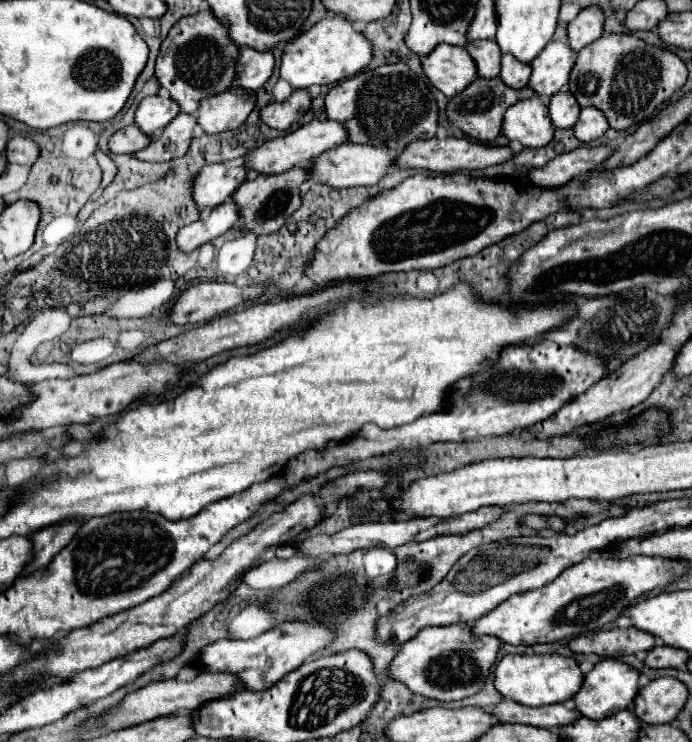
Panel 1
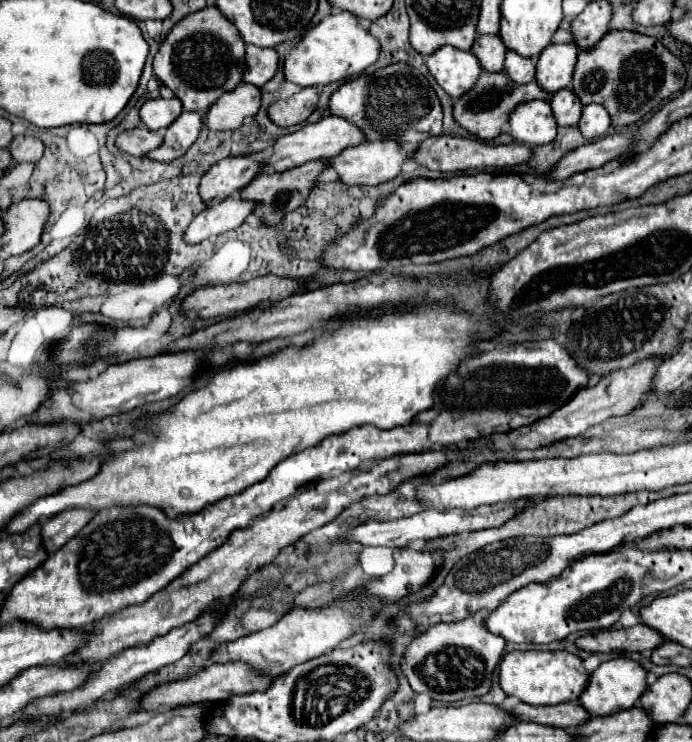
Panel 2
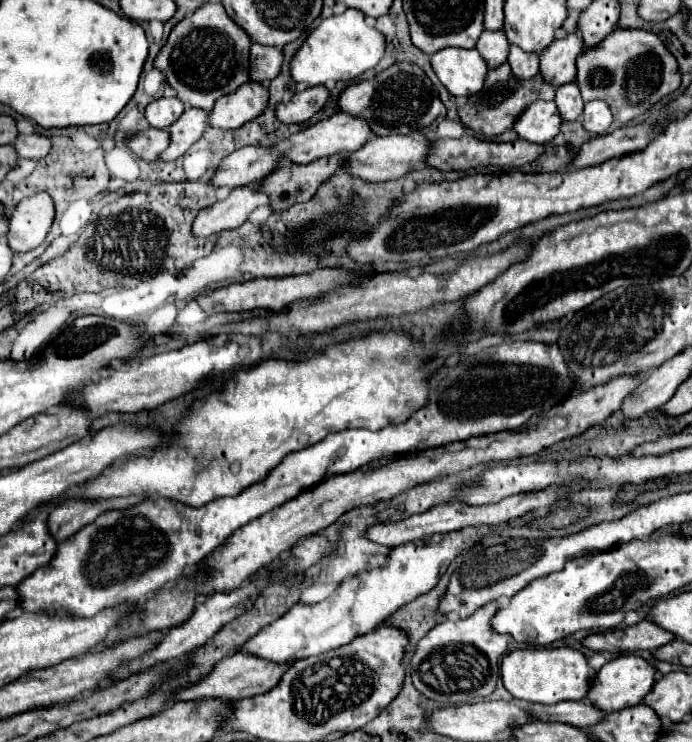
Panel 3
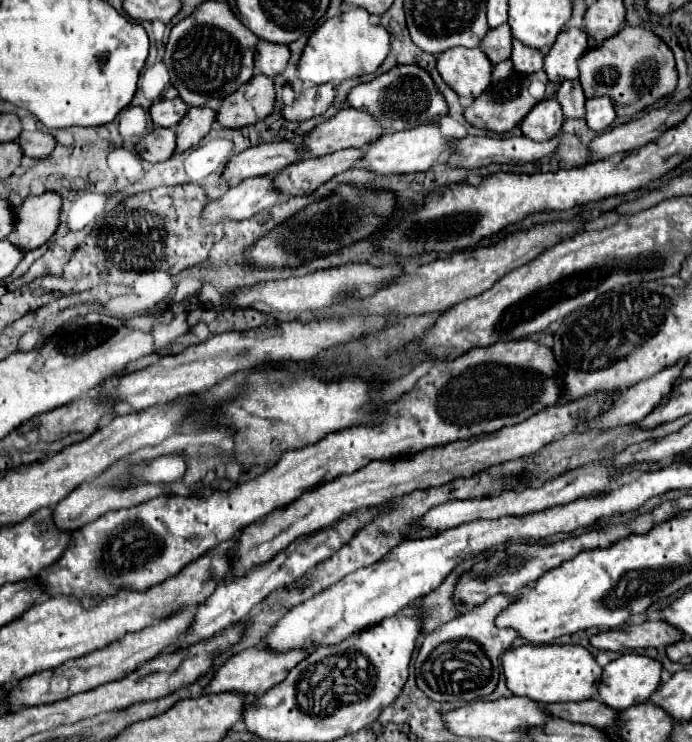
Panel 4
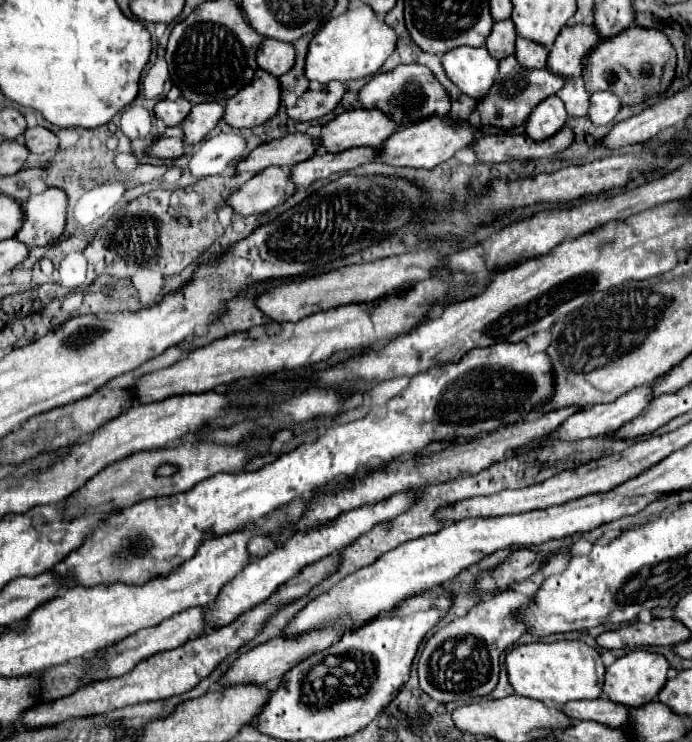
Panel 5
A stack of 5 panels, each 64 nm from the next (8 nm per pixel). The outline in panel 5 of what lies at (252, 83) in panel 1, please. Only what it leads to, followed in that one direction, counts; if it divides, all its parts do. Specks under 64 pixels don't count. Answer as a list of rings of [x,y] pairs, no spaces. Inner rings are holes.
[[[264,38],[256,60],[258,60],[260,68],[268,70],[274,76],[282,76],[294,66],[296,50],[294,50],[294,44],[284,44],[280,40]]]

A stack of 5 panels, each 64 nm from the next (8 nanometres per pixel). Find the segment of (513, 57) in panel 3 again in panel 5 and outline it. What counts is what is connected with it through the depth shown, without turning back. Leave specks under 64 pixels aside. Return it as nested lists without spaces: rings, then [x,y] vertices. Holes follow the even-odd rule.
[[[520,36],[516,40],[516,60],[526,68],[546,68],[548,50],[542,44],[532,44],[532,40],[524,40]]]

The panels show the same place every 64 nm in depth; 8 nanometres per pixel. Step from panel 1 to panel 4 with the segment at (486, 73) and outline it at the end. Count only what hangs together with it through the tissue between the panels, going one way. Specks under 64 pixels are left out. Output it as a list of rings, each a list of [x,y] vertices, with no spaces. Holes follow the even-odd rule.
[[[502,24],[500,28],[492,28],[486,32],[482,40],[482,50],[486,52],[492,64],[508,60],[512,52],[512,30],[508,28],[508,24]]]

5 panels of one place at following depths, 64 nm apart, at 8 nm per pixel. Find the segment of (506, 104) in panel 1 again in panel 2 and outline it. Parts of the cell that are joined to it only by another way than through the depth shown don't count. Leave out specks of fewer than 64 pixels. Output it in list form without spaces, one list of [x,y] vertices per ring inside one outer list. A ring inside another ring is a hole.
[[[500,70],[496,74],[482,72],[476,88],[472,88],[468,94],[464,94],[460,100],[454,102],[454,118],[472,136],[476,136],[480,140],[494,140],[502,130],[508,128],[508,120],[510,120],[510,114],[514,112],[514,108],[518,104],[530,102],[534,98],[542,98],[542,100],[548,98],[544,88],[540,88],[540,84],[536,84],[536,80],[528,82],[528,84],[512,84],[512,80],[508,80],[508,76],[504,76],[504,70]]]

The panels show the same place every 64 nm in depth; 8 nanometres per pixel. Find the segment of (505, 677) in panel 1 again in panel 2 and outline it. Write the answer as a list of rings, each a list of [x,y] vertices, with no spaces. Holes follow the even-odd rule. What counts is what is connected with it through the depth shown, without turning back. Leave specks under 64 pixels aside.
[[[526,650],[526,652],[510,652],[500,662],[500,686],[508,696],[516,696],[526,704],[548,706],[560,702],[572,702],[580,698],[580,692],[588,686],[590,672],[584,668],[582,660],[566,650],[556,650],[550,654],[542,654],[548,650]]]

